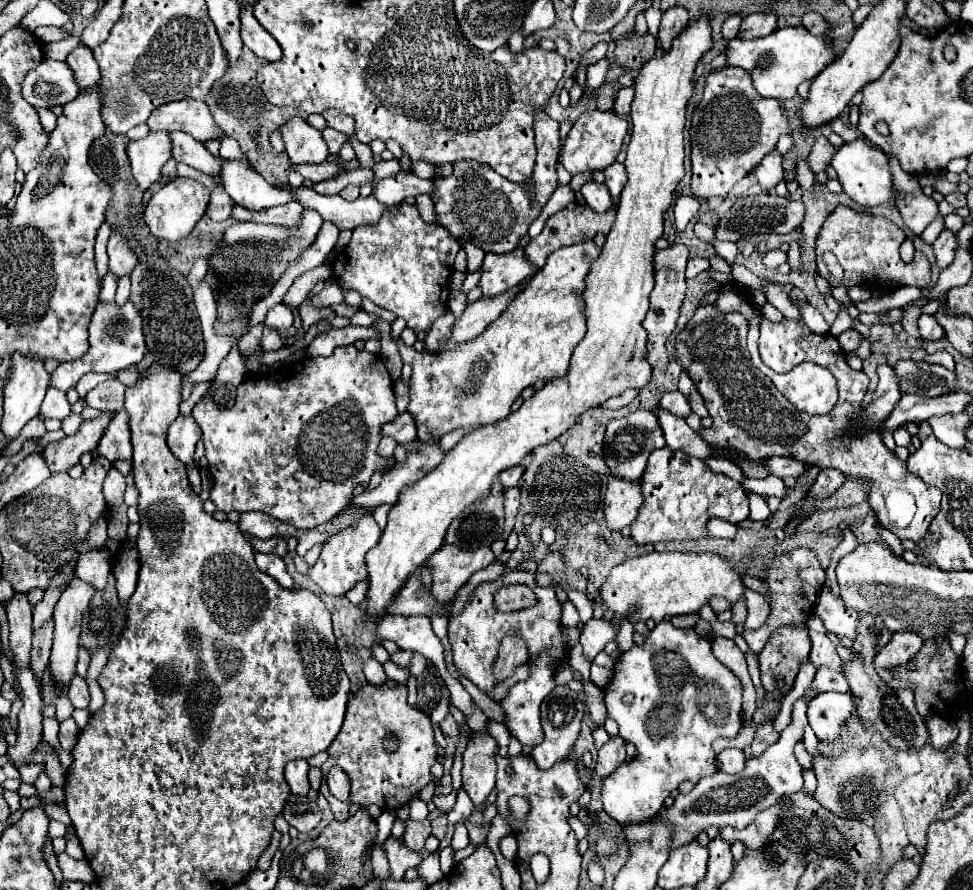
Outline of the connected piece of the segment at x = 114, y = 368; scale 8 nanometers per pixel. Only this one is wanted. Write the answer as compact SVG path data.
M99 302L91 324L89 324L89 352L77 360L61 362L55 372L51 374L51 386L67 392L71 386L77 384L77 380L87 372L119 372L129 366L135 366L143 360L147 348L143 342L143 328L139 312L131 302L127 302L123 308L117 304L103 304Z

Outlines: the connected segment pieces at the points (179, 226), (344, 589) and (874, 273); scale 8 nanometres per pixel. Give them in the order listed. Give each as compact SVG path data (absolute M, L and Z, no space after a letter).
M175 178L171 182L167 182L149 202L145 208L145 222L149 224L151 232L157 238L165 238L165 240L181 240L185 236L189 236L189 232L193 230L193 226L197 224L197 220L205 214L209 202L209 190L193 180L193 178Z
M371 514L361 516L359 522L353 522L351 526L337 532L323 544L319 560L309 570L309 578L329 596L345 596L357 582L367 580L365 554L367 554L367 550L376 546L381 534L382 530Z
M837 206L827 216L815 240L817 272L829 280L831 288L867 286L869 290L893 290L917 286L923 290L931 282L931 264L919 250L915 250L913 264L905 264L899 256L899 246L905 238L905 232L885 216L871 216L865 212L855 212L849 206Z

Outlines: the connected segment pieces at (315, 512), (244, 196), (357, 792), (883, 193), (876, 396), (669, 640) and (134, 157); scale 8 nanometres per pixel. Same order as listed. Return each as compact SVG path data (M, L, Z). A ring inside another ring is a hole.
M339 346L333 350L333 354L329 358L311 358L307 356L307 360L301 362L293 362L293 364L285 364L281 368L277 368L275 372L259 374L259 376L247 376L239 386L237 386L237 396L235 396L235 404L231 408L221 406L215 402L213 394L209 398L201 398L191 416L195 418L195 422L201 426L203 430L203 442L205 442L205 458L209 460L209 472L213 474L213 490L211 490L211 500L215 502L217 510L221 512L265 512L273 518L279 518L291 526L297 528L315 528L319 524L329 522L333 516L337 516L347 502L353 496L353 490L359 482L369 482L369 478L373 476L375 470L381 470L387 460L377 456L377 446L379 446L379 430L385 422L391 422L397 416L397 408L395 408L395 394L393 394L393 382L389 378L389 372L381 360L381 356L365 352L365 350L355 350L355 346Z
M227 160L221 180L225 182L225 192L233 198L233 202L251 212L263 212L267 208L291 202L291 198L287 198L283 190L269 186L249 162Z
M387 680L379 686L365 684L357 690L357 694L349 698L343 728L337 734L335 742L329 746L327 754L329 760L321 766L323 782L319 792L331 804L333 816L337 820L347 820L351 804L357 804L361 808L375 804L387 812L397 812L401 806L405 806L415 794L419 794L421 788L425 788L433 780L431 766L437 762L437 744L431 720L423 712L409 706L407 686ZM389 732L397 734L401 740L401 746L395 754L387 754L383 750L381 740ZM333 766L341 766L349 776L351 792L347 802L337 800L327 788L327 774Z
M855 140L849 144L843 144L835 156L831 166L837 170L837 178L843 186L843 192L851 196L861 206L877 206L883 202L895 202L893 194L893 182L889 174L889 162L883 150L869 146L863 140Z
M881 364L877 366L877 374L879 374L879 384L873 392L871 404L861 408L857 414L849 416L849 430L845 432L845 436L849 438L863 436L869 430L879 432L883 428L883 422L889 418L899 398L903 396L899 388L899 376L895 374L893 366Z
M659 622L643 644L635 644L631 650L623 652L615 664L615 672L611 682L607 684L605 704L607 716L619 724L619 734L633 742L637 748L637 756L631 762L623 762L611 776L603 780L601 800L603 810L621 824L631 822L647 822L661 808L665 798L685 780L699 782L705 776L717 772L715 768L715 750L713 742L717 738L735 738L743 726L741 718L741 696L743 686L741 680L713 656L711 640L701 638L695 630L675 628L671 622ZM663 652L675 652L683 658L683 664L655 664L655 658ZM625 692L633 692L633 702L623 704L621 696Z
M165 130L149 132L145 138L129 142L127 156L141 190L147 190L155 180L159 180L163 164L171 158L171 148L171 136Z

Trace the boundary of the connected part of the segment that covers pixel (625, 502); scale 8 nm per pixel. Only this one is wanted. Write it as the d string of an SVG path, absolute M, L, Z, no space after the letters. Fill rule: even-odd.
M609 478L605 494L605 524L609 530L623 530L629 526L639 506L643 504L639 482L619 482L619 478Z

